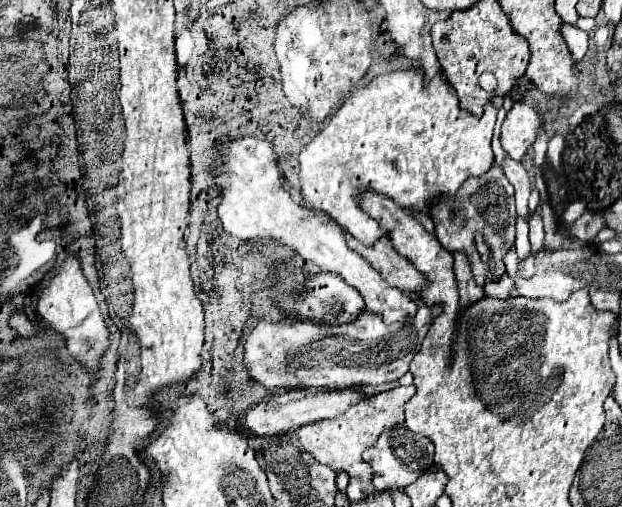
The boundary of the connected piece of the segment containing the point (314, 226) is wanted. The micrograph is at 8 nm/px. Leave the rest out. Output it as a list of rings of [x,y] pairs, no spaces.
[[[246,136],[234,144],[228,144],[226,152],[222,154],[222,170],[216,170],[214,178],[222,188],[218,216],[222,220],[224,232],[240,240],[276,240],[292,248],[304,260],[318,266],[322,272],[334,272],[342,276],[346,284],[360,292],[366,308],[374,314],[380,314],[386,324],[414,320],[418,304],[400,288],[388,286],[382,274],[346,244],[346,234],[342,232],[340,224],[336,224],[336,220],[326,212],[312,212],[308,208],[302,208],[292,198],[292,194],[286,190],[280,160],[270,142]]]

